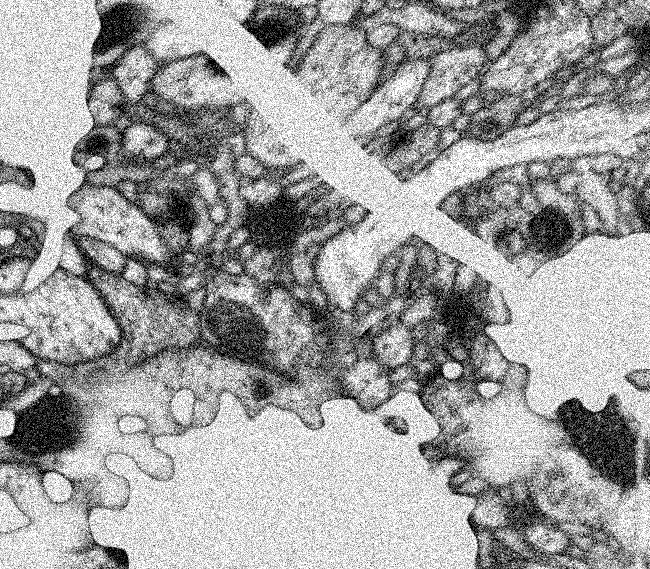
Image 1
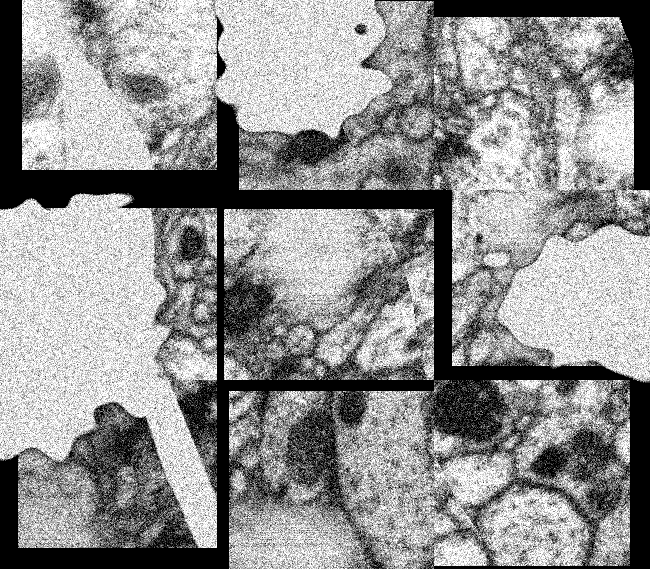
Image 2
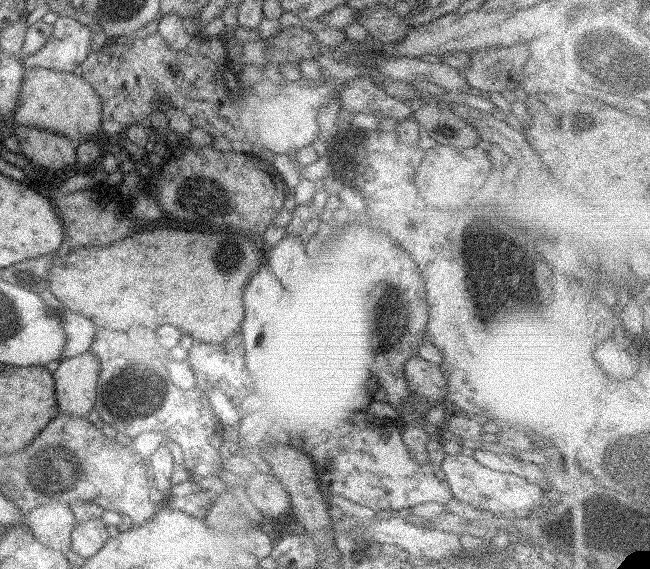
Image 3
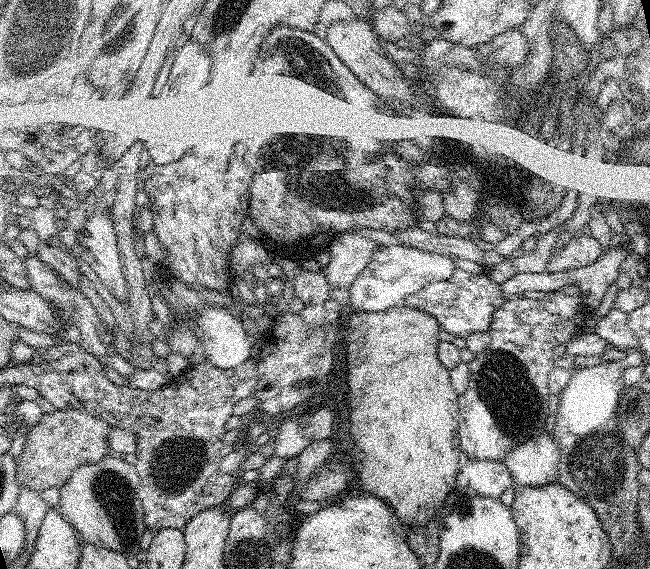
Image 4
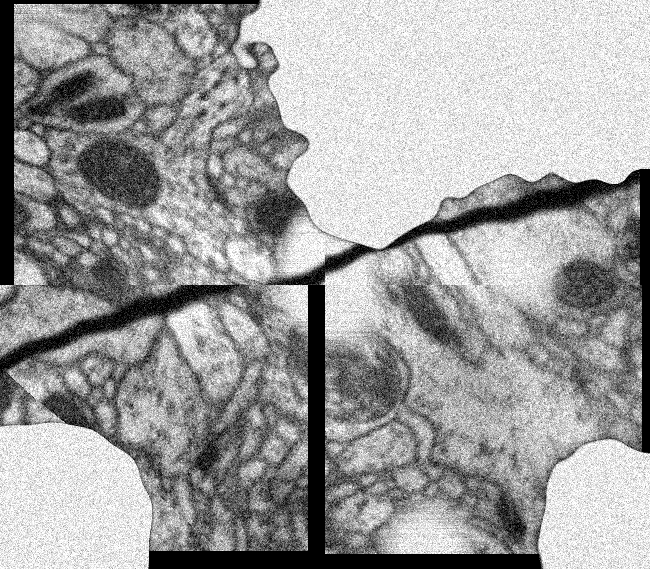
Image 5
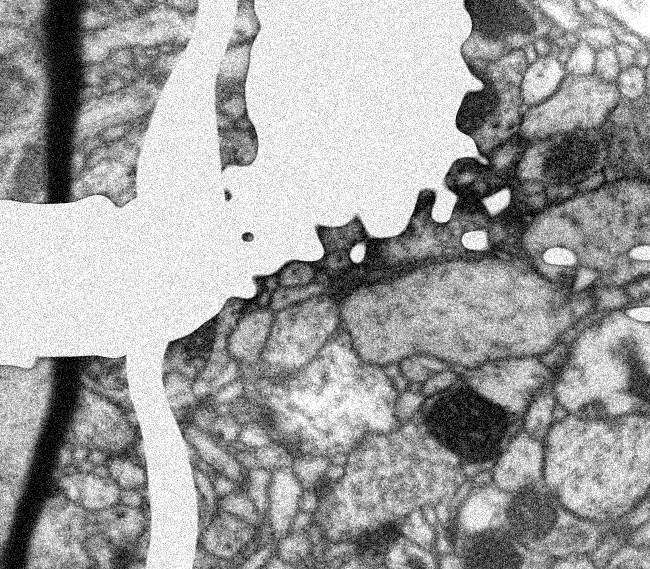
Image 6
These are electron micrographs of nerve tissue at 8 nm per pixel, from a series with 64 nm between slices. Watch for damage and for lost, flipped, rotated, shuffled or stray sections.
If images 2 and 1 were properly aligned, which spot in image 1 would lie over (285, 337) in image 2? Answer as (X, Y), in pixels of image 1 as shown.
(399, 341)

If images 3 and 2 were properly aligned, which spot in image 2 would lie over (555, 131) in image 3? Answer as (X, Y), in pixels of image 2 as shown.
(177, 111)

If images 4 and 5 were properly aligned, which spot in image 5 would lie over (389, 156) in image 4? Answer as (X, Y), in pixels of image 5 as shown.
(329, 443)

